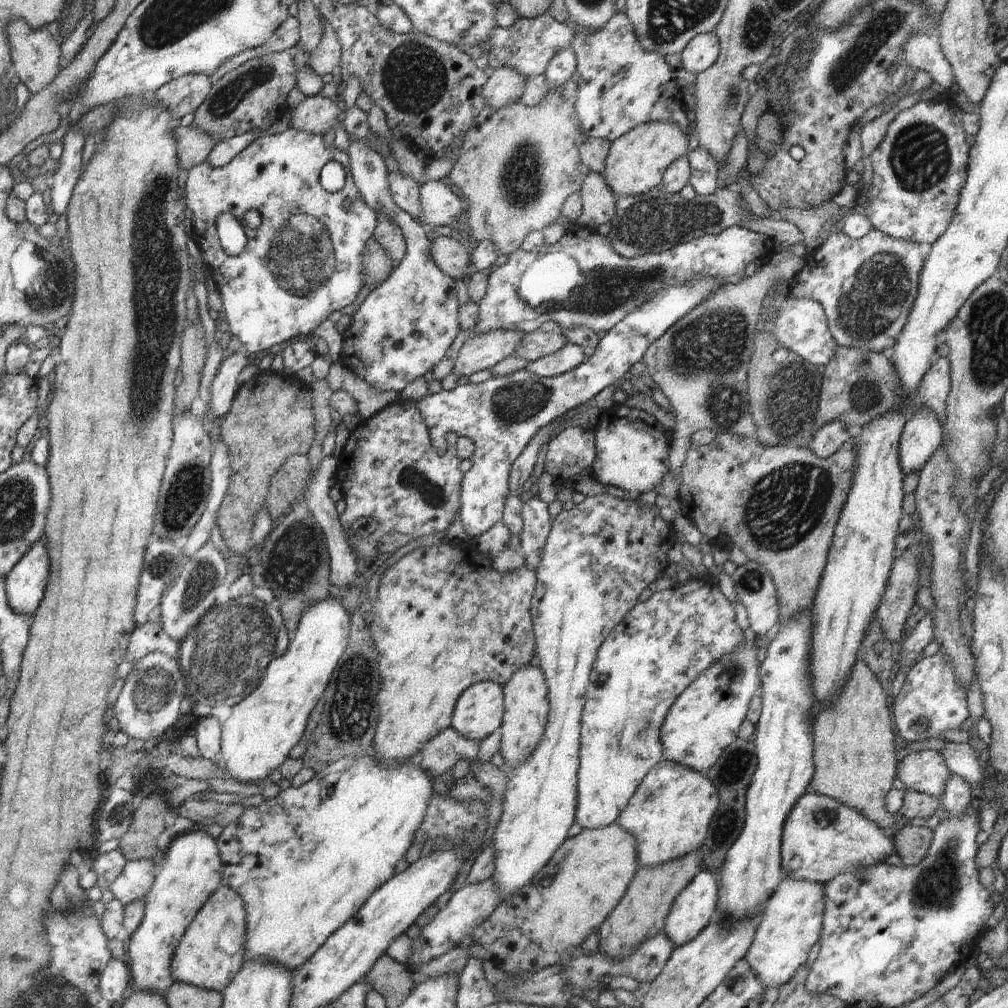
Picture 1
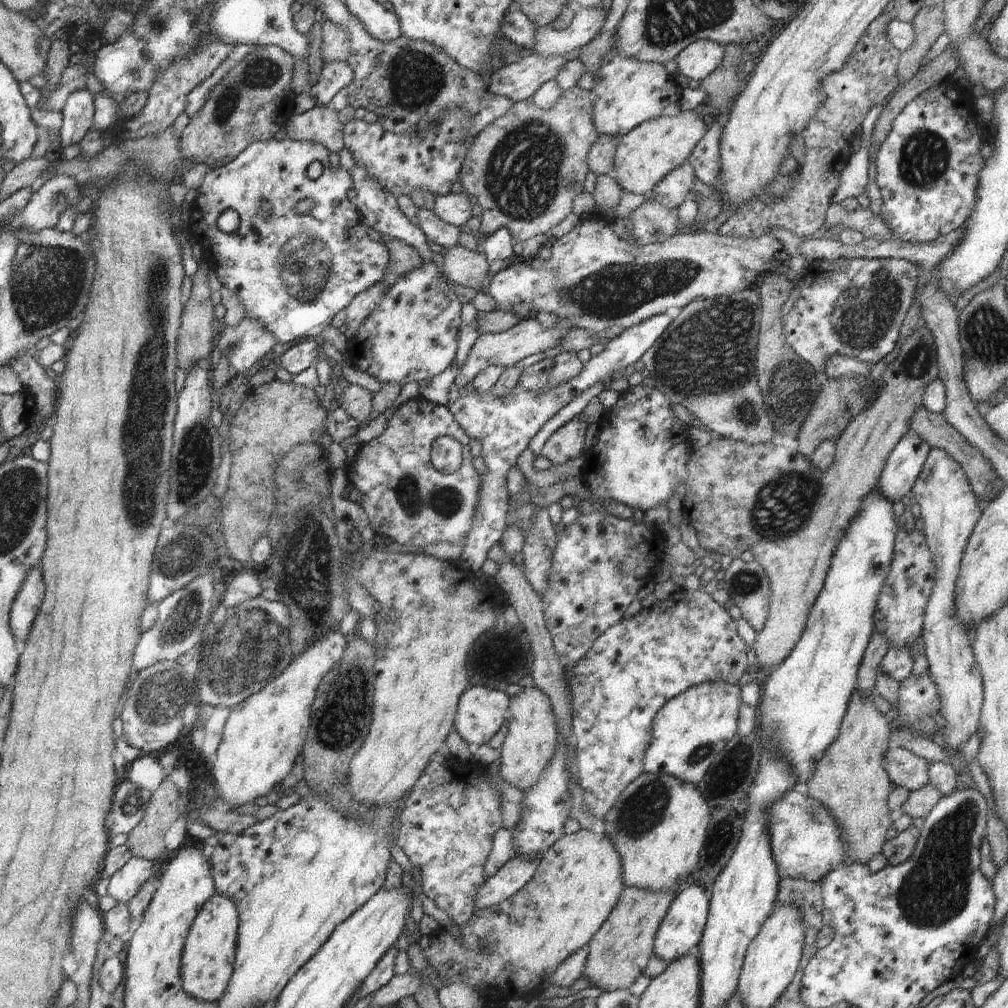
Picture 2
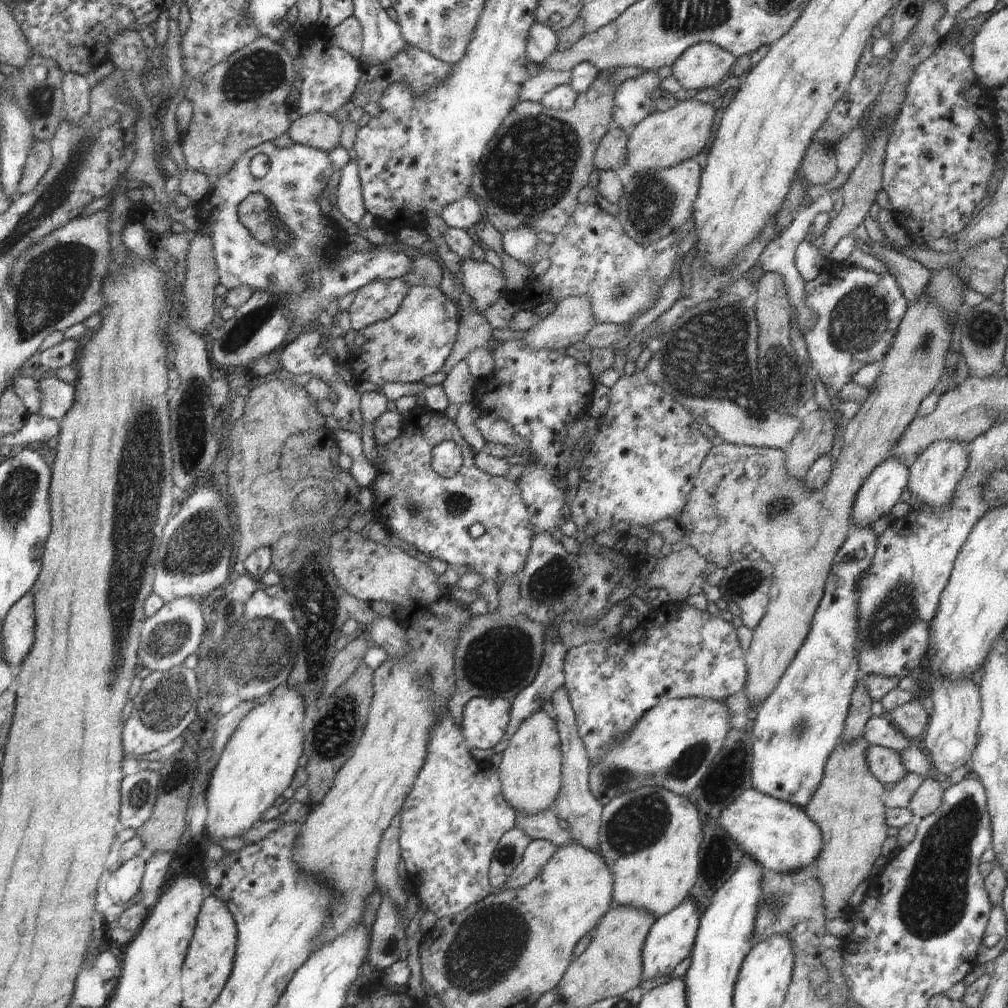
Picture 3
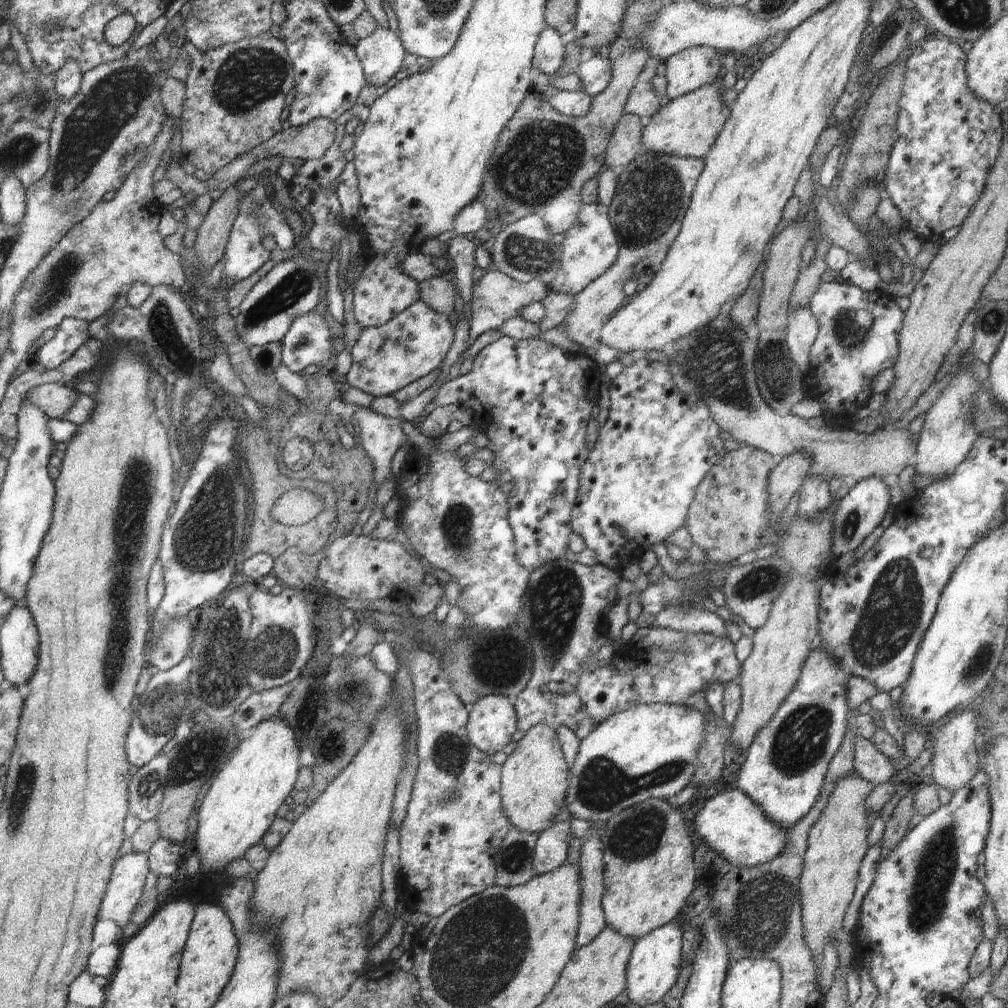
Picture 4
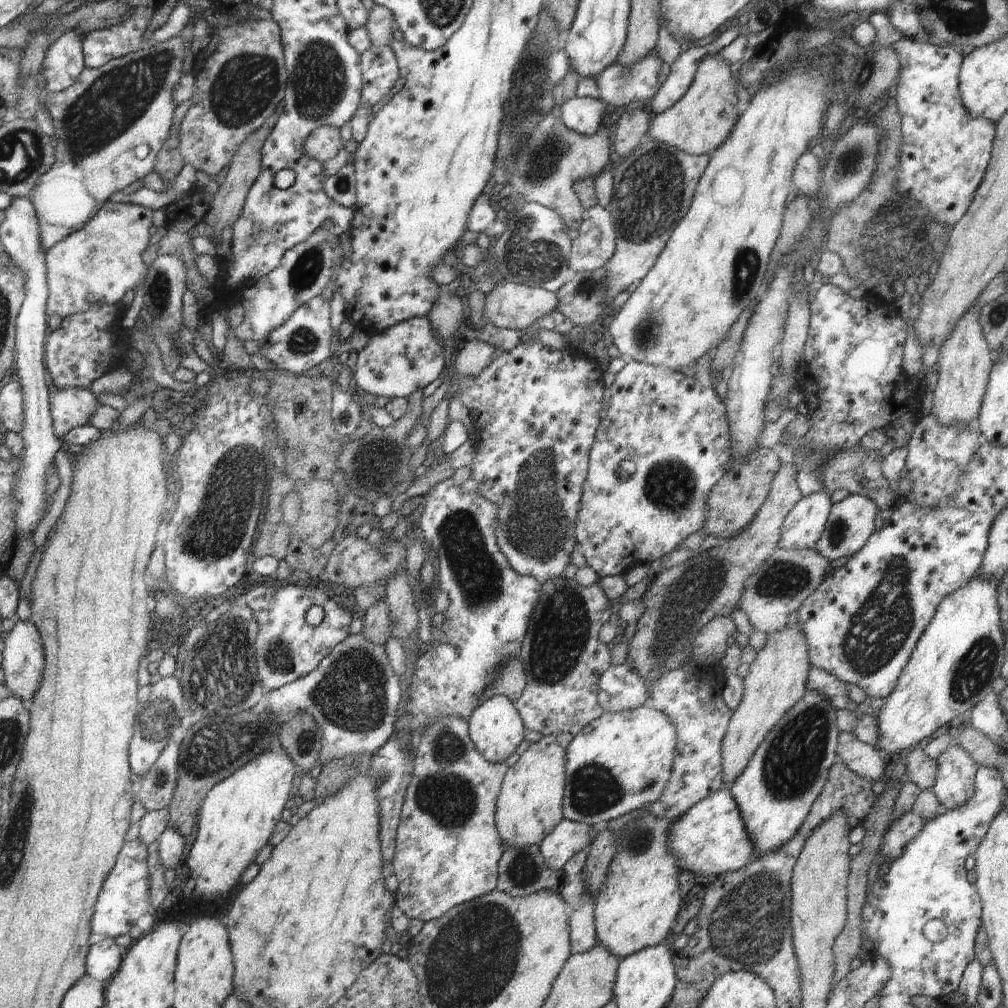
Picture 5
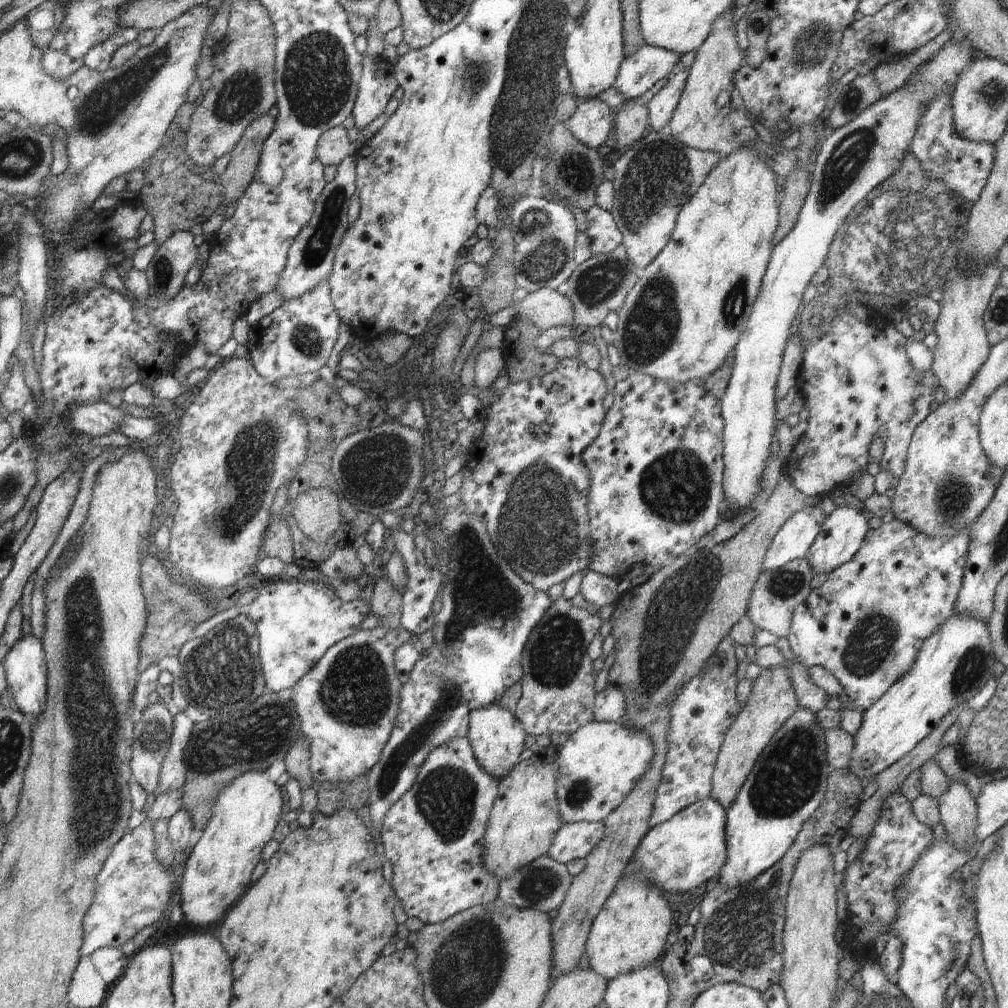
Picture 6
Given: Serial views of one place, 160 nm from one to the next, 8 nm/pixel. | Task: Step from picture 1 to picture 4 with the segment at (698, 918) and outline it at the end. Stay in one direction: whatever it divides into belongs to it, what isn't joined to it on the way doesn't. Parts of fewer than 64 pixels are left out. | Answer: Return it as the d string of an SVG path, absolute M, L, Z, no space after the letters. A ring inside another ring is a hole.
M669 922L654 929L644 938L633 943L633 949L626 965L625 992L631 1003L647 1007L660 1003L676 984L682 961L682 930L680 925Z

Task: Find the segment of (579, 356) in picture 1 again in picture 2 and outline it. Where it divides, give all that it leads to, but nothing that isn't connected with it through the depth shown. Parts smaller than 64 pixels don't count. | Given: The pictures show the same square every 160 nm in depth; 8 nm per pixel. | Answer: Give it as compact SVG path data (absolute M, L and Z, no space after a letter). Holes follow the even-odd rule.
M564 352L523 369L517 384L529 391L548 393L576 378L584 367L585 364L575 353Z

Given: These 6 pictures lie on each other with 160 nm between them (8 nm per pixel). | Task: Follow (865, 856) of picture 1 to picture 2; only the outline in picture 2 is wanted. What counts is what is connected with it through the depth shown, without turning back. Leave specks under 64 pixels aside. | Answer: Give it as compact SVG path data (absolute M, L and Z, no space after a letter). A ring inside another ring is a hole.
M800 789L786 791L771 804L771 807L765 810L765 815L767 816L767 835L770 839L772 856L781 878L820 881L831 870L844 864L845 845L840 838L840 828L837 822L834 820L831 812L823 807L822 803L808 797L805 791Z

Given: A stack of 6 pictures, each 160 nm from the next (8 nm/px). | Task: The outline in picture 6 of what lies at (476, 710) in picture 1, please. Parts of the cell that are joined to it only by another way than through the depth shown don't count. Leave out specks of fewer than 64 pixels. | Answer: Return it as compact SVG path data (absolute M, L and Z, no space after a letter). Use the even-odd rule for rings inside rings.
M491 704L470 713L466 737L478 766L495 779L507 777L508 773L520 762L520 753L525 749L526 735L522 723L513 713L498 704Z

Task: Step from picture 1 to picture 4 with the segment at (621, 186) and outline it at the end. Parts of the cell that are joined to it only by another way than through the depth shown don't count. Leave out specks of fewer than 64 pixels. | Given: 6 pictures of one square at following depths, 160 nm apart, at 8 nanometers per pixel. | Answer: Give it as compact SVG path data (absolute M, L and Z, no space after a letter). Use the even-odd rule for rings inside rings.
M714 80L671 101L665 100L658 112L651 116L650 123L643 128L644 150L656 154L704 159L731 115L731 107L722 99L722 84L717 82Z

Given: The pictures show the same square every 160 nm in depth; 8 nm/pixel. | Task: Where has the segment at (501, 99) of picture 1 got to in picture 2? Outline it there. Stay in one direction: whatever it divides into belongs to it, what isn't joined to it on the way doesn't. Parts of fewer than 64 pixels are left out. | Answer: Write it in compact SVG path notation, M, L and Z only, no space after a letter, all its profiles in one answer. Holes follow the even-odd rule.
M583 48L547 57L538 53L526 54L519 62L504 64L492 72L488 91L490 94L507 96L516 103L528 100L542 84L554 80L568 61L580 59Z

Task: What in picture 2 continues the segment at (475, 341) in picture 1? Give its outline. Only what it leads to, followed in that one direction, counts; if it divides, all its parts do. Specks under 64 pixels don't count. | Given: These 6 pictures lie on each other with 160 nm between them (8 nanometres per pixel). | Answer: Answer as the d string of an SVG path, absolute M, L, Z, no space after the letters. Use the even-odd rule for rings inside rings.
M536 318L522 319L520 322L503 333L482 332L478 335L474 346L468 353L466 362L461 366L458 376L454 382L456 388L464 388L470 384L482 370L488 366L512 366L527 356L544 352L545 350L556 348L563 336L573 328L570 319L558 319L554 327L544 327Z

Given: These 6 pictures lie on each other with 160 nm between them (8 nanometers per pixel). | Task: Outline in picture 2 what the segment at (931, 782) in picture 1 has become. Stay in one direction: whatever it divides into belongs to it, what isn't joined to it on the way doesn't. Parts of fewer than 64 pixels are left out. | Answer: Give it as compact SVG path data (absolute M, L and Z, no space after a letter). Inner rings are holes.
M888 747L883 752L882 766L891 778L891 782L910 792L925 787L929 783L928 763L922 757L898 747Z

